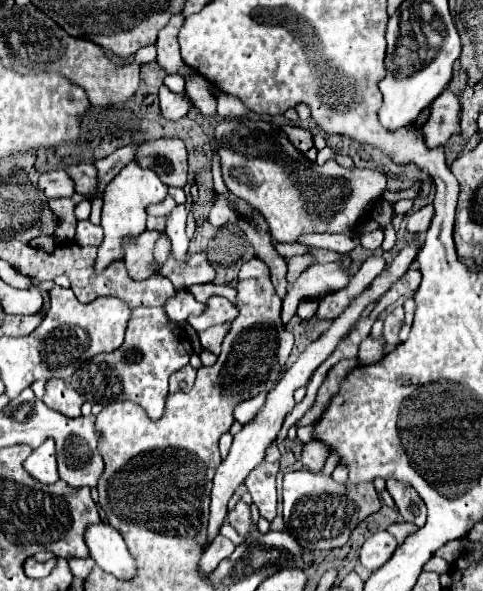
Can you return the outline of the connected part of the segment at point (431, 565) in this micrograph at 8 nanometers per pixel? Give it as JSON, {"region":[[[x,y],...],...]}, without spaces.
{"region":[[[433,556],[433,558],[429,558],[427,560],[427,566],[423,566],[423,570],[433,570],[433,572],[437,572],[437,574],[445,574],[445,572],[449,572],[449,564],[443,560],[443,558],[437,558],[437,556]]]}

